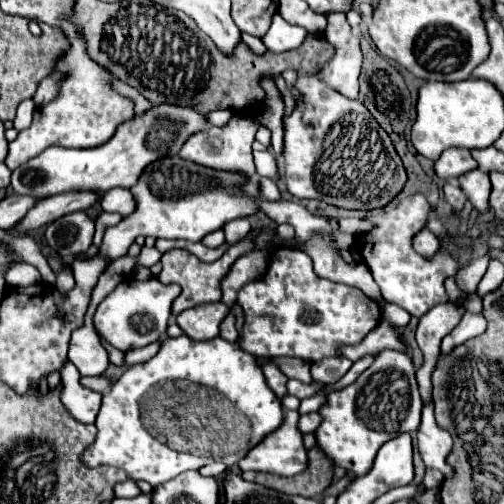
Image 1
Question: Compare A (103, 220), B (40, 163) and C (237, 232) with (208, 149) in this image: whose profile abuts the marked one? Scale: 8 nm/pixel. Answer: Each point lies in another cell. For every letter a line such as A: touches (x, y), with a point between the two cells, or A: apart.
A: apart
B: touches (190, 136)
C: apart

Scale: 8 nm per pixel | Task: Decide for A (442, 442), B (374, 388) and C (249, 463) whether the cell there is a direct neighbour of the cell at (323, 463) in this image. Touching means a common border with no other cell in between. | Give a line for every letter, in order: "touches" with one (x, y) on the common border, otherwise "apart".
A: apart
B: touches (325, 454)
C: touches (278, 474)

